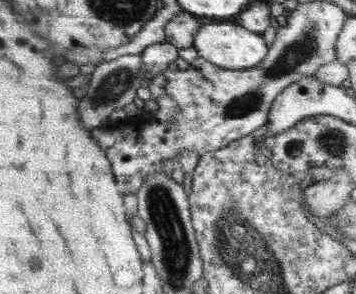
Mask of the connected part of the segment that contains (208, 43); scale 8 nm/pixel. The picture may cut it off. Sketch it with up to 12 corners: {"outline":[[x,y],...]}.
{"outline":[[238,22],[201,26],[198,56],[228,70],[257,67],[269,53]]}

